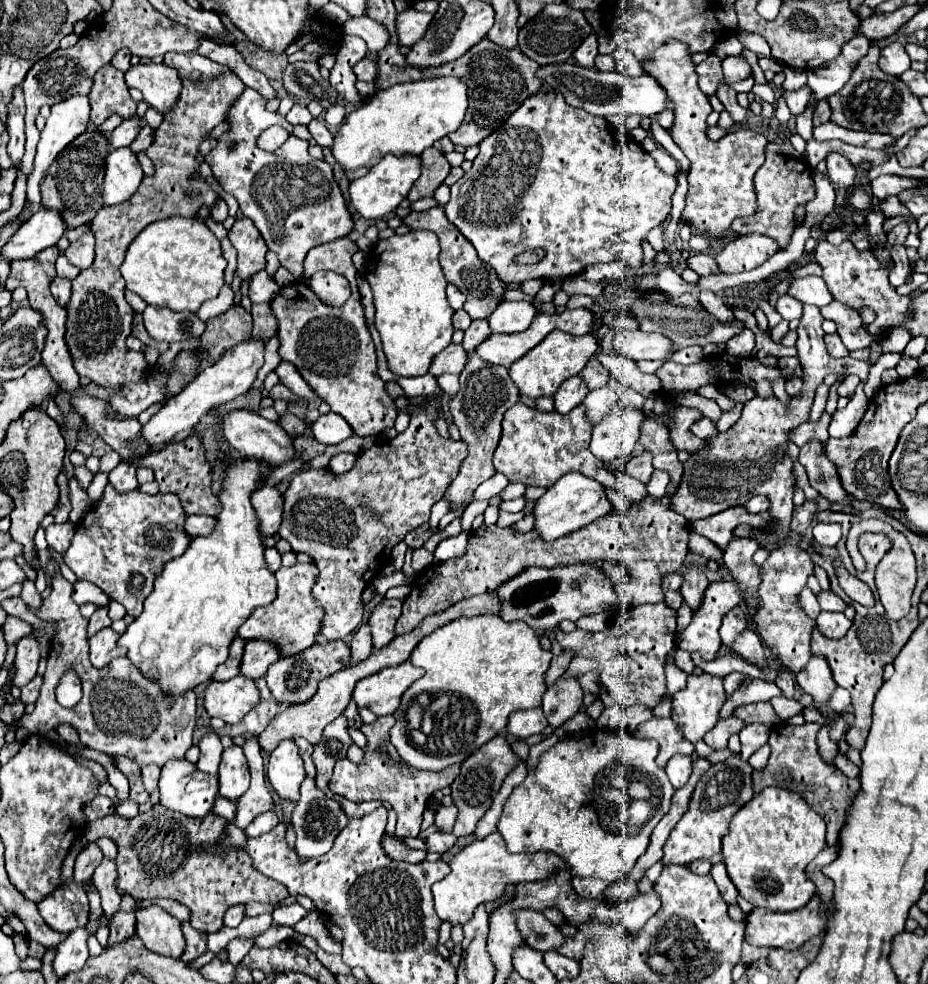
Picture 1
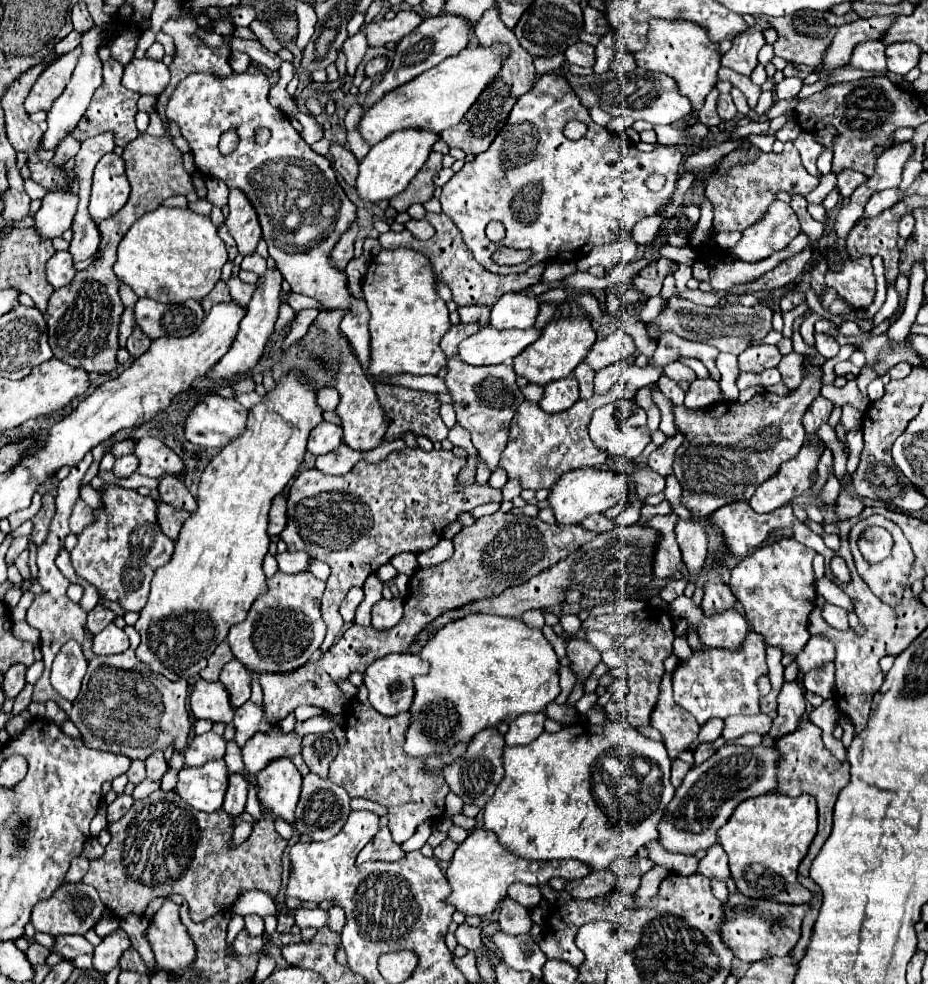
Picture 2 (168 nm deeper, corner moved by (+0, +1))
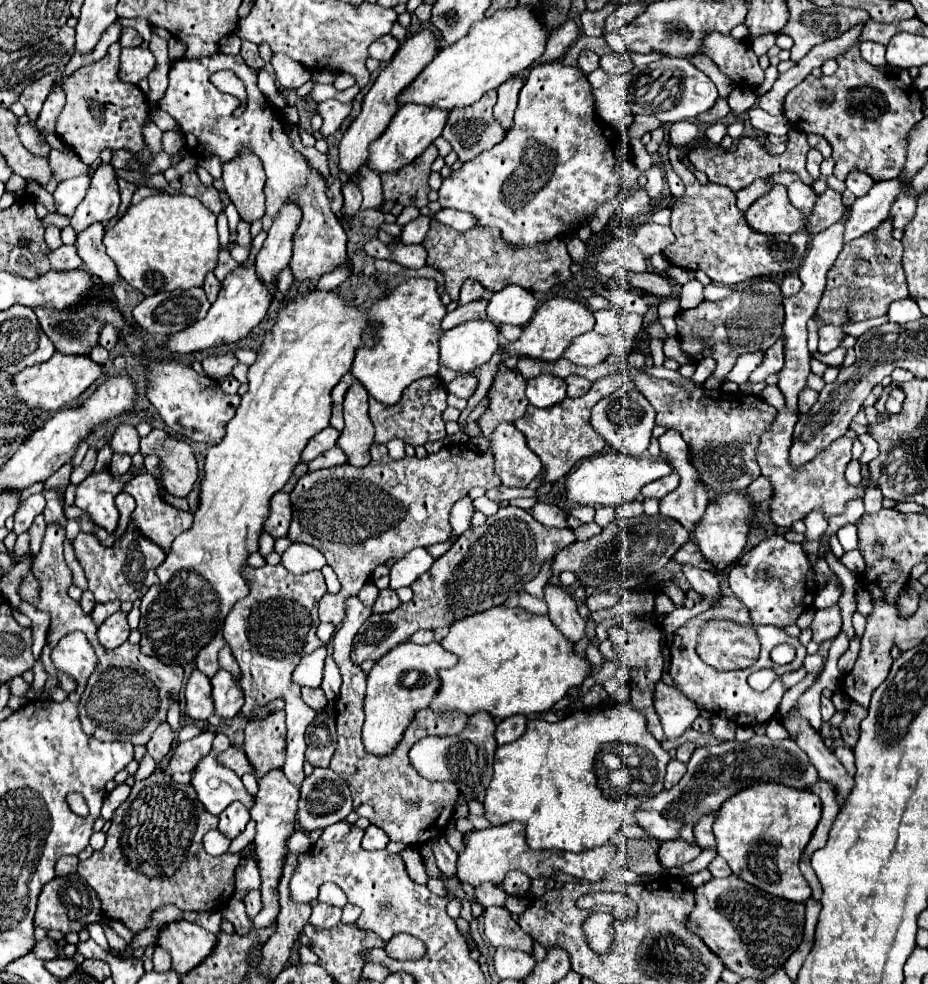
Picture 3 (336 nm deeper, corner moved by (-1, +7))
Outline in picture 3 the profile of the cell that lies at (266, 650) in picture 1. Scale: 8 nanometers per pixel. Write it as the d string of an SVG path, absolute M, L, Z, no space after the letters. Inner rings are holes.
M220 668L212 678L212 688L216 714L222 716L224 720L234 718L244 704L244 690L240 688L238 680L228 670Z

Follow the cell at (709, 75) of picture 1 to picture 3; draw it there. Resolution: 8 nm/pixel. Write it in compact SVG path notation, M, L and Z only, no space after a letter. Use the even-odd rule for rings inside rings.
M678 122L670 126L670 142L676 146L688 146L690 142L694 142L698 138L698 124L696 122Z

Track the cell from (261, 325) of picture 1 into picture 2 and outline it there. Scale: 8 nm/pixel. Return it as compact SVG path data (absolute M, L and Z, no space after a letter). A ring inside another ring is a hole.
M231 274L231 278L225 282L229 286L229 292L231 292L231 298L237 302L237 304L247 304L255 292L255 284L245 284L241 282L235 274Z

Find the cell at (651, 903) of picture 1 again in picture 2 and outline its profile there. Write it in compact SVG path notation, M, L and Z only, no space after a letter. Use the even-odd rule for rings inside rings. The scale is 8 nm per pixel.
M653 866L647 874L643 874L641 886L635 892L637 904L647 904L657 894L657 888L663 882L663 878L667 878L667 874L669 874L669 870L663 868L663 866Z

